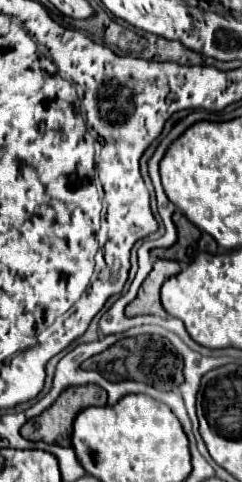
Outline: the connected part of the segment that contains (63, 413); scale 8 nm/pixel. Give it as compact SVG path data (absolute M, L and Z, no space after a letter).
M96 384L66 388L50 410L22 426L22 436L32 442L70 446L76 414L88 406L104 406L106 398L106 392Z

